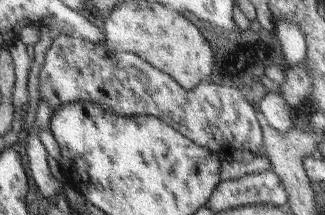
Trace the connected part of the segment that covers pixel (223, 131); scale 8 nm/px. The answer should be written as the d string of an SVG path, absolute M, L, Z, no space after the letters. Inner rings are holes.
M75 34L58 35L53 38L51 46L46 51L38 78L41 102L46 102L52 111L64 103L96 102L102 108L116 112L118 116L152 115L160 118L183 133L188 140L195 141L204 148L211 148L212 152L220 153L220 156L227 156L236 162L250 162L263 152L264 136L259 117L256 116L255 108L252 108L251 103L240 93L239 88L220 86L206 80L192 90L185 89L179 81L155 65L148 64L143 57L136 56L136 53L112 51L103 41L94 44Z

